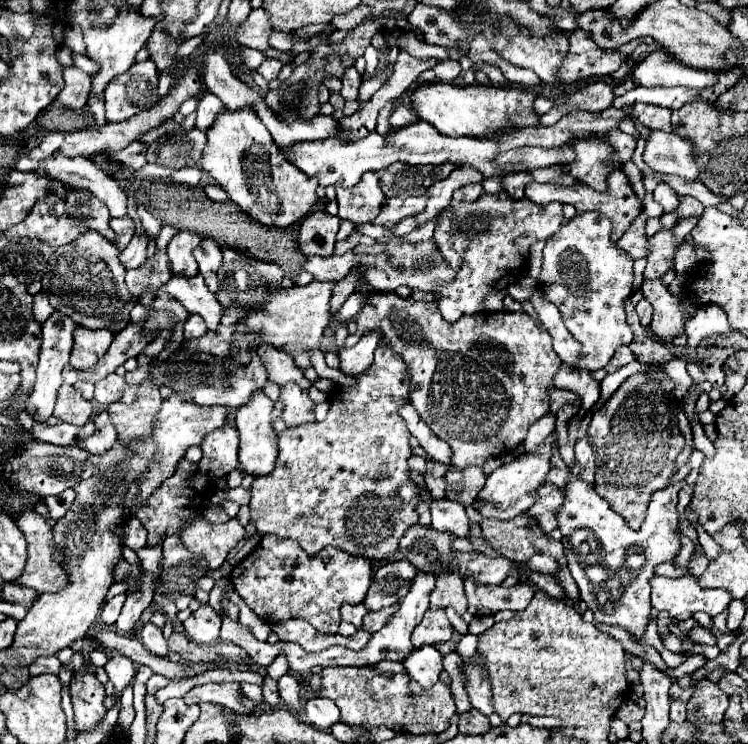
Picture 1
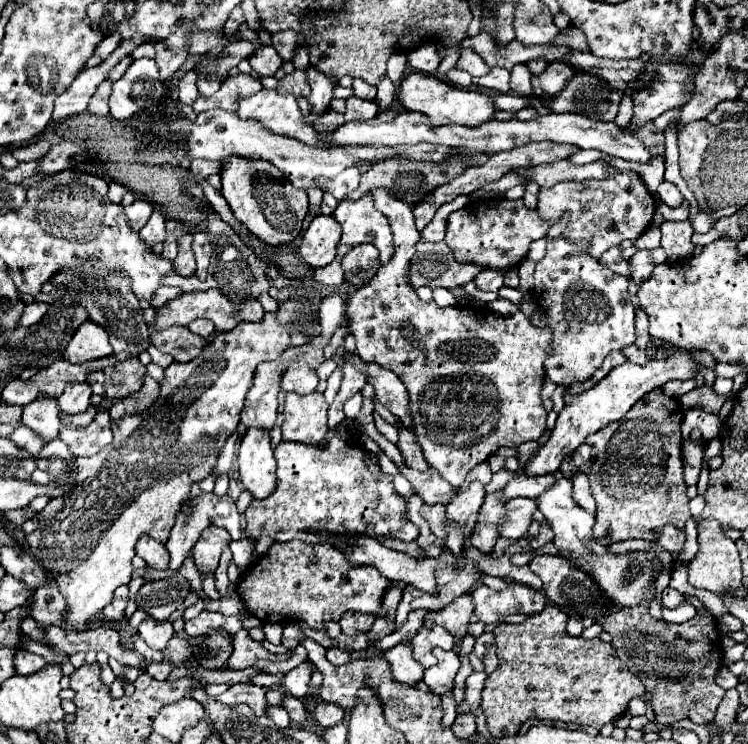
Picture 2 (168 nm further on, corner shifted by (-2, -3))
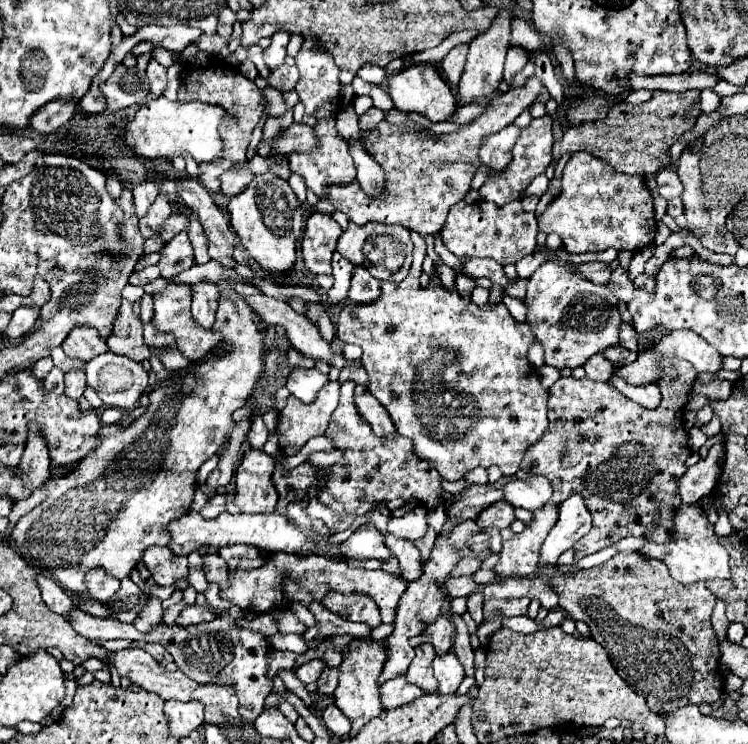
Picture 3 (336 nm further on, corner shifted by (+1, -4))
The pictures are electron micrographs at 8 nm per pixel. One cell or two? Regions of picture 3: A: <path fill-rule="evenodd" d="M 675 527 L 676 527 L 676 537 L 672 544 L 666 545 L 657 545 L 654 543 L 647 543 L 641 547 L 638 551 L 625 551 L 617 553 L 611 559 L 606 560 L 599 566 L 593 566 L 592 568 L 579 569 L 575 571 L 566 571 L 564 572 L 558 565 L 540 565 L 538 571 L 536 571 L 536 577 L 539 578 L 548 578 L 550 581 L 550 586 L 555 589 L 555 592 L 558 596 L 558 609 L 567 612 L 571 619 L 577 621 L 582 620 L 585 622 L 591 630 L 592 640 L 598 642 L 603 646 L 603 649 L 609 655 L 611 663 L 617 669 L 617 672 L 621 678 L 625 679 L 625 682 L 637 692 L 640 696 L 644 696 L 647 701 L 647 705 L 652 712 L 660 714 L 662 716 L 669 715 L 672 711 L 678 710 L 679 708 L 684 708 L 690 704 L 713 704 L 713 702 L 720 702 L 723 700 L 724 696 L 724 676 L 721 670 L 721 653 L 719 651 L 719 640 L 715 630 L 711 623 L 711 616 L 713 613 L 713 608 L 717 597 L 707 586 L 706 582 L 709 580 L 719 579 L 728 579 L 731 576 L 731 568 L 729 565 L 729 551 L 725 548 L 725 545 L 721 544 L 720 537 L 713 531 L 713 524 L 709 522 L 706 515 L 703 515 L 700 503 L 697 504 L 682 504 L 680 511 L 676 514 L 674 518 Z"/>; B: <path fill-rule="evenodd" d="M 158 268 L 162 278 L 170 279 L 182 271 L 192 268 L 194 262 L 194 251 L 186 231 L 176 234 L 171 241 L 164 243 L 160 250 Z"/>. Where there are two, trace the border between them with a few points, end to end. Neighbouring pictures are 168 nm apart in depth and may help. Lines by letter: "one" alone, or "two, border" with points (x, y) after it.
A: two, border (637, 551), (658, 558), (665, 565), (670, 575), (685, 585), (696, 581), (704, 583)
B: one

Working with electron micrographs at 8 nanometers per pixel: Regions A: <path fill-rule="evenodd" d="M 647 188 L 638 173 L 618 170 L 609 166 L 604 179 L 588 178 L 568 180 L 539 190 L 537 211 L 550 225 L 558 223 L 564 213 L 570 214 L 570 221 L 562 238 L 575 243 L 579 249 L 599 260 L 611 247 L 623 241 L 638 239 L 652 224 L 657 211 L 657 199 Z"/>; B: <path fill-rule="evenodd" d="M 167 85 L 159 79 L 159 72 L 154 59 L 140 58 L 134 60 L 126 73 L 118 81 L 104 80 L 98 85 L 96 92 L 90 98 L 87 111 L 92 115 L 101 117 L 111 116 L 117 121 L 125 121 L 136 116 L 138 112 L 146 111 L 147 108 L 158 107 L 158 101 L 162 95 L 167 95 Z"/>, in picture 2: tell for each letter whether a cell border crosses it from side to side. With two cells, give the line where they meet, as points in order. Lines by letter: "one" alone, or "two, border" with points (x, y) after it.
A: one
B: two, border (113, 82), (108, 100), (109, 115)

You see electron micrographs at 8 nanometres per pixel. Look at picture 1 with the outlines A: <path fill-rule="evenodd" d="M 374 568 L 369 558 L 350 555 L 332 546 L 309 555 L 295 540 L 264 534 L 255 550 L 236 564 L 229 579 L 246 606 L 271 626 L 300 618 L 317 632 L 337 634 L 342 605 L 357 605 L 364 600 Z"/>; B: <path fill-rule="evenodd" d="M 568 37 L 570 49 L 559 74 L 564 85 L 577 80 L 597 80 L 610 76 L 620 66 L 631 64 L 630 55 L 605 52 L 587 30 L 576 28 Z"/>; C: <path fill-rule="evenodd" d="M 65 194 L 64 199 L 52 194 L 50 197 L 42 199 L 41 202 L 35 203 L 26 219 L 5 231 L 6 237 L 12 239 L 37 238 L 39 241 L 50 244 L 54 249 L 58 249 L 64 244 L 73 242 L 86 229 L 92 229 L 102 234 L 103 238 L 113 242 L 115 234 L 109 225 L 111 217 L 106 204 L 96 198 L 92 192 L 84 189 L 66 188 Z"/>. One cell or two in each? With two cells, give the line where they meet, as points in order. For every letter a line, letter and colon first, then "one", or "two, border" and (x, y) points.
A: one
B: one
C: one

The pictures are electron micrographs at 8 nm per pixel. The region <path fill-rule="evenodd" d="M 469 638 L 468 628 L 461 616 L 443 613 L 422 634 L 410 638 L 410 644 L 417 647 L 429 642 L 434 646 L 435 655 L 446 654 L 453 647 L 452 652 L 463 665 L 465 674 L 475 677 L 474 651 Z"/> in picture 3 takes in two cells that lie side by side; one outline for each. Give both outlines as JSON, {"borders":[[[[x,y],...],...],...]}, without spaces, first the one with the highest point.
{"borders":[[[[443,613],[429,624],[422,634],[410,638],[410,644],[417,647],[424,642],[431,643],[435,649],[435,655],[446,654],[451,650],[454,640],[455,626],[449,614]]],[[[449,614],[449,617],[453,620],[455,626],[452,652],[456,654],[457,659],[463,665],[465,674],[470,677],[475,677],[474,651],[470,645],[468,628],[461,616]]]]}

